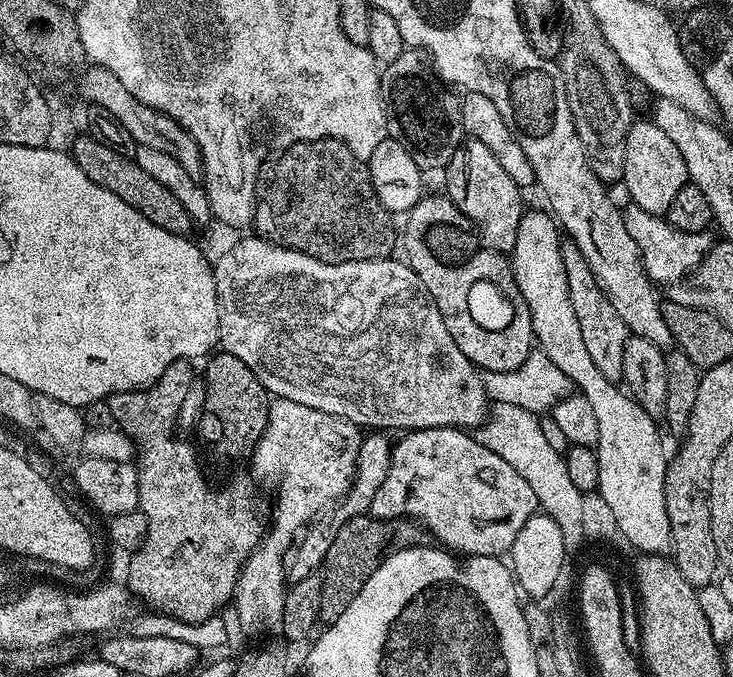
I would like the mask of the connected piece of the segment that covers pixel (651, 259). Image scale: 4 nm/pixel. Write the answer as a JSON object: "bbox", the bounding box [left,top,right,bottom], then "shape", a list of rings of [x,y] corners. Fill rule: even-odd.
{"bbox":[623,203,713,286],"shape":[[[633,203],[627,207],[623,209],[626,230],[630,233],[630,238],[634,238],[634,246],[638,246],[640,261],[644,264],[648,277],[660,286],[672,286],[691,277],[713,246],[711,231],[683,232],[664,216],[650,214]]]}

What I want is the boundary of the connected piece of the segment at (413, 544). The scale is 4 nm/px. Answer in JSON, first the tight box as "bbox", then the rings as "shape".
{"bbox":[320,514,430,622],"shape":[[[368,514],[358,518],[350,518],[346,526],[342,526],[333,536],[328,545],[328,554],[322,565],[322,606],[320,620],[331,622],[337,620],[354,602],[356,592],[374,574],[377,563],[395,552],[423,548],[429,543],[430,533],[423,524],[415,520],[379,520],[378,517]]]}

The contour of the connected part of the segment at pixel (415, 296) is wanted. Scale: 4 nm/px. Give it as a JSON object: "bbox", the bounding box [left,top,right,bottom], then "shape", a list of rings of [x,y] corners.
{"bbox":[212,234,490,430],"shape":[[[248,234],[245,240],[228,248],[217,260],[214,260],[212,273],[216,279],[216,297],[218,298],[218,318],[220,319],[220,339],[223,351],[234,354],[234,358],[242,358],[250,370],[262,382],[262,386],[273,397],[289,399],[290,402],[301,403],[302,406],[313,407],[339,419],[349,420],[364,430],[415,430],[418,428],[463,428],[475,430],[484,423],[489,411],[490,401],[484,390],[484,381],[475,364],[471,364],[458,350],[458,342],[446,330],[446,322],[442,322],[442,310],[438,310],[438,302],[430,298],[430,290],[422,286],[422,278],[414,274],[414,270],[403,259],[359,260],[358,262],[342,262],[327,264],[318,262],[318,258],[310,258],[310,254],[302,254],[293,248],[265,240],[259,234]]]}

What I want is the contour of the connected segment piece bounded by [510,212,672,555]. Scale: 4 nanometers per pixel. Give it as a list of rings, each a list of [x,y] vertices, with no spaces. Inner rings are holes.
[[[526,212],[519,222],[518,235],[510,253],[512,273],[519,292],[526,300],[527,308],[531,312],[532,335],[539,351],[550,358],[550,362],[566,374],[577,388],[579,395],[590,403],[598,421],[598,442],[594,449],[598,458],[597,491],[609,505],[623,539],[630,542],[639,553],[645,555],[667,555],[672,547],[669,515],[666,514],[665,502],[665,472],[668,469],[668,456],[664,454],[664,444],[656,426],[655,417],[646,414],[646,410],[635,399],[627,394],[613,380],[608,380],[587,353],[583,341],[582,330],[579,329],[578,318],[575,317],[574,306],[570,303],[569,286],[566,281],[566,270],[562,264],[559,225],[549,214],[532,214]]]

